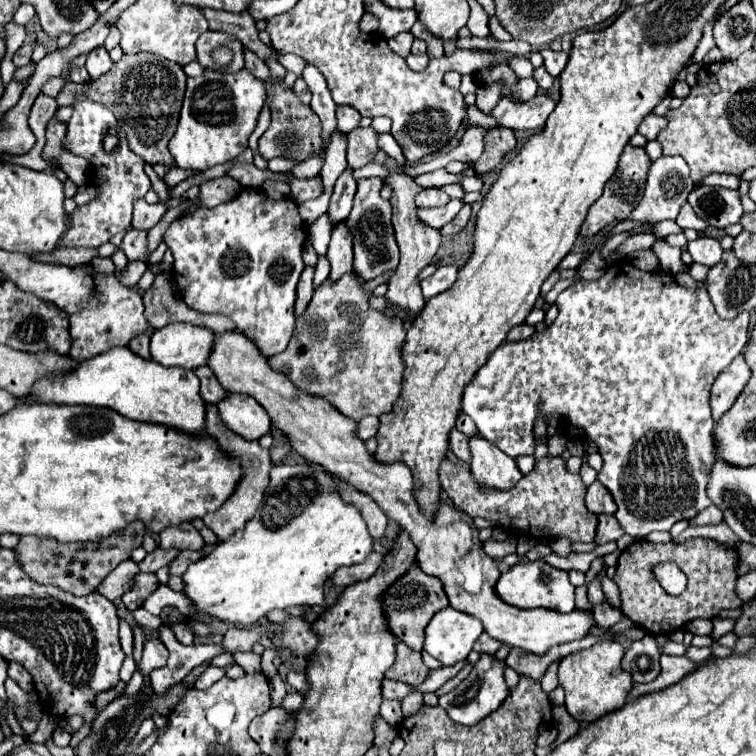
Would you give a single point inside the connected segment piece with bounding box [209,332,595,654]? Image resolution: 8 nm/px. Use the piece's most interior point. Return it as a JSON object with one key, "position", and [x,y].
{"position":[449,548]}

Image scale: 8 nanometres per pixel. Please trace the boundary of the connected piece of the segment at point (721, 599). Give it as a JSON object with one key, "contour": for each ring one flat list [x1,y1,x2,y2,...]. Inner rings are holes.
{"contour":[[691,538,687,542,675,544,653,544,653,542,633,542,627,546,617,564,615,584,621,590,621,612,639,624,647,634,669,634,683,628,687,622,697,618,713,618,721,610,735,610,743,602,735,594,735,574,737,552,719,546,709,538],[659,562,675,562,687,576,687,588,679,596,667,594,653,576,653,566]]}

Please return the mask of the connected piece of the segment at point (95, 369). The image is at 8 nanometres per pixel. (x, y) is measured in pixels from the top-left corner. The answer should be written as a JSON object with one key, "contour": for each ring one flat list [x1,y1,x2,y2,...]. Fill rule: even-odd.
{"contour":[[113,348,81,362,75,372,61,378,45,378,33,386,33,402,39,404,89,404,111,408,125,418,153,422,185,434,205,434,205,402,199,396,199,378,193,370,167,368,145,360,129,348]]}

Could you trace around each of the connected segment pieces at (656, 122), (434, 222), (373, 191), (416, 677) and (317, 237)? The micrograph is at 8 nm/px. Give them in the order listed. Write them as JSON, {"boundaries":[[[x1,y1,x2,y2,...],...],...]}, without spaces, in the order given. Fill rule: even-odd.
{"boundaries":[[[649,114,645,116,645,120,639,124,639,134,643,134,647,140,655,140,657,134,665,128,667,120,663,116,655,116,655,114]],[[451,200,447,206,441,206,441,208,417,208,417,216,423,224,431,228,441,228,457,216,461,206,463,206,461,200]],[[367,178,357,182,357,194,353,202,353,210,345,220,351,236,353,236,353,272,361,280,373,280,385,272,391,272,399,264,399,248,395,242,395,232,391,226,391,204,379,196,383,182,379,178]],[[397,642,397,660,387,672,389,680,401,680,411,686,421,686,421,682,427,678,429,668,423,664,421,652,411,650,407,644]],[[323,214,319,220,315,220,309,226,309,234,311,234,311,242,313,242,313,248,315,248,317,256,325,256,327,244,329,244,329,238,331,238,331,222,329,222,329,216]]]}

